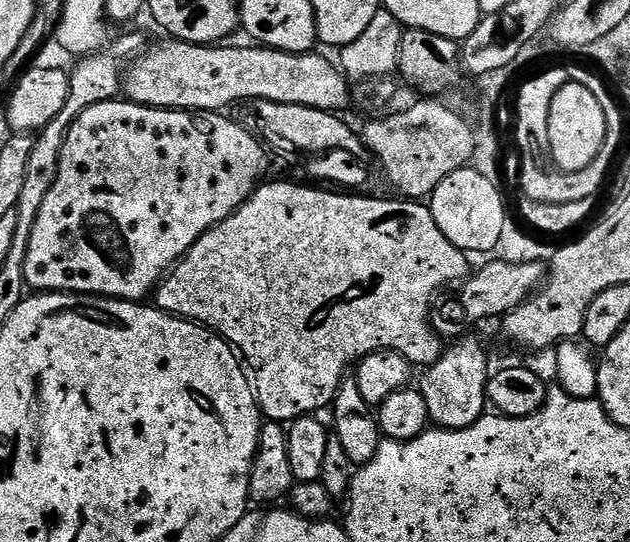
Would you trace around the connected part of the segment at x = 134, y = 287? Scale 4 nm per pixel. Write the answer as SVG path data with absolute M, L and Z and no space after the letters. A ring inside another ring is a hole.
M112 100L85 108L81 116L69 128L65 144L61 148L61 160L51 181L51 187L39 205L35 222L31 226L29 248L25 252L25 280L35 292L66 292L89 294L104 298L118 298L125 302L139 302L147 293L158 287L171 267L193 248L195 241L205 232L221 224L231 213L244 206L247 199L259 189L267 170L267 154L262 142L254 138L234 117L213 110L159 110L155 106L142 106L130 100Z

